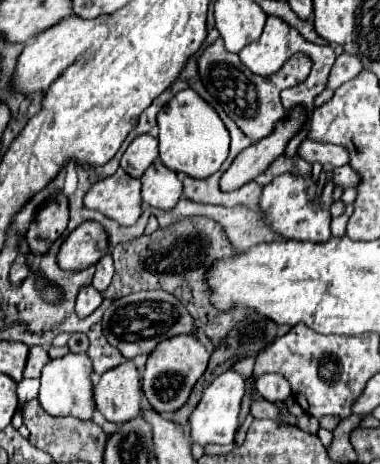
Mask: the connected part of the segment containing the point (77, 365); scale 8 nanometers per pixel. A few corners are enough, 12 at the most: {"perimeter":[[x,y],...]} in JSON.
{"perimeter":[[51,360],[39,402],[51,416],[91,420],[93,362]]}

